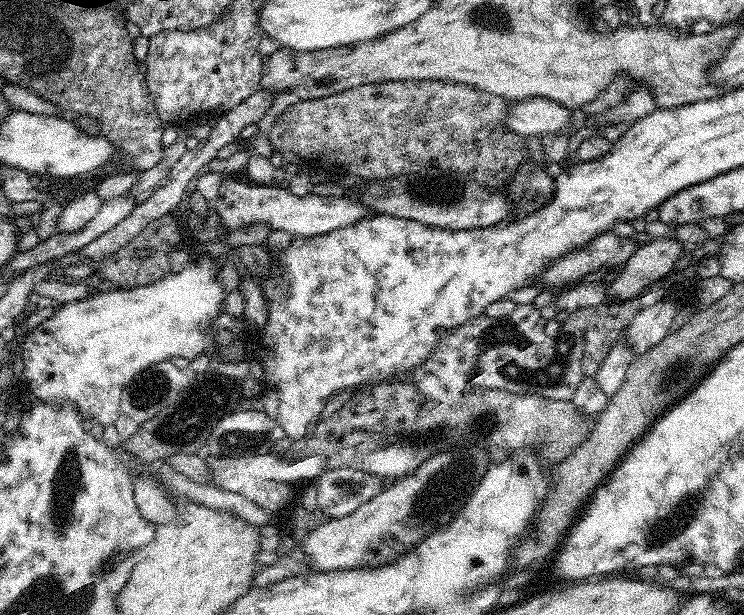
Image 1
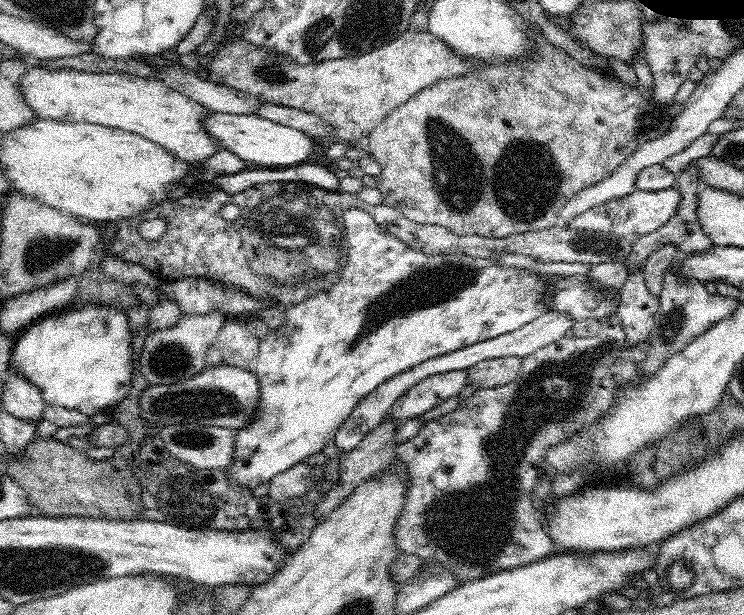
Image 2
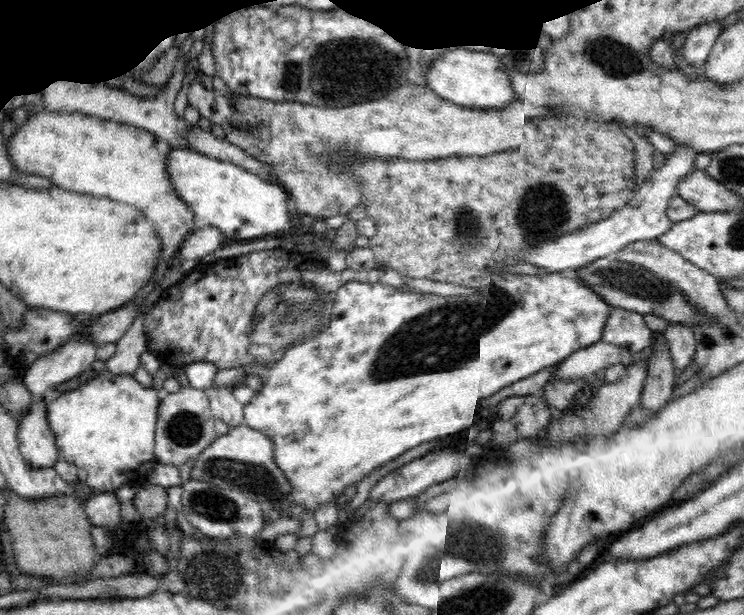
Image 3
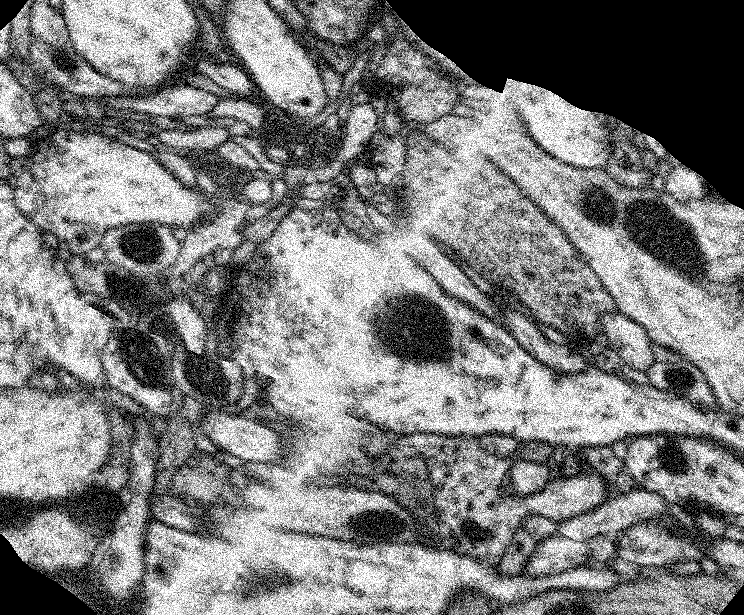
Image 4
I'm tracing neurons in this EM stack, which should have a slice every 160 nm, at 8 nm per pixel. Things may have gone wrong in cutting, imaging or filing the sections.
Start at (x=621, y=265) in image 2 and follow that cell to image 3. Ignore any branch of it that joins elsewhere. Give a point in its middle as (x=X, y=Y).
(x=626, y=329)

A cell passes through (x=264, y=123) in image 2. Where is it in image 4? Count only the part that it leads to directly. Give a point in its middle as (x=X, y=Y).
(x=284, y=73)

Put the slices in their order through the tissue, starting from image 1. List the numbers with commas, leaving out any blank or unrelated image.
1, 4, 3, 2

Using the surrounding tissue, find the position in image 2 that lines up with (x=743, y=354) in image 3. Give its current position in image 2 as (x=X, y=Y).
(x=719, y=312)

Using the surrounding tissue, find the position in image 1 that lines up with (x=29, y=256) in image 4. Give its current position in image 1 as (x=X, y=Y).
(x=77, y=472)

